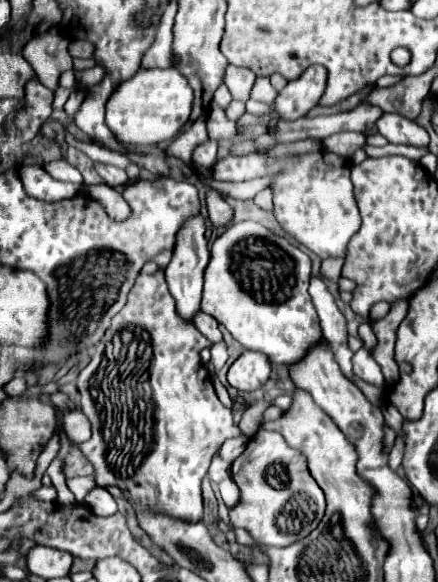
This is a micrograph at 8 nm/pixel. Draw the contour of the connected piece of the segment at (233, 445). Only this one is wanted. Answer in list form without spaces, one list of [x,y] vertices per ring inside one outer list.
[[[238,435],[238,437],[228,439],[228,441],[226,441],[226,445],[222,445],[222,451],[220,451],[222,459],[224,459],[224,461],[234,461],[234,459],[244,451],[246,441],[248,441],[248,437],[246,437],[246,435]]]

